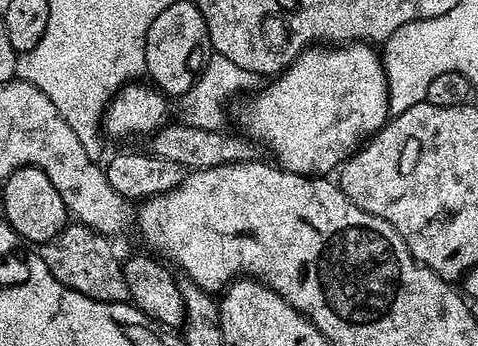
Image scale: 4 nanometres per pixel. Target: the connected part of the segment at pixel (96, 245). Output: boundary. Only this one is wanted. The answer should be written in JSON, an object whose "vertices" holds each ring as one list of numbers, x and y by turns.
{"vertices":[[71,222,68,223,67,227,62,228,52,240,38,245,37,251,45,262,45,266,49,266,49,274,53,274,53,278,57,278,57,282,61,282,94,300,117,302,122,305,128,299,125,274,120,257,115,257,111,244,112,241,101,235,100,232,94,232,92,228,84,224]]}

